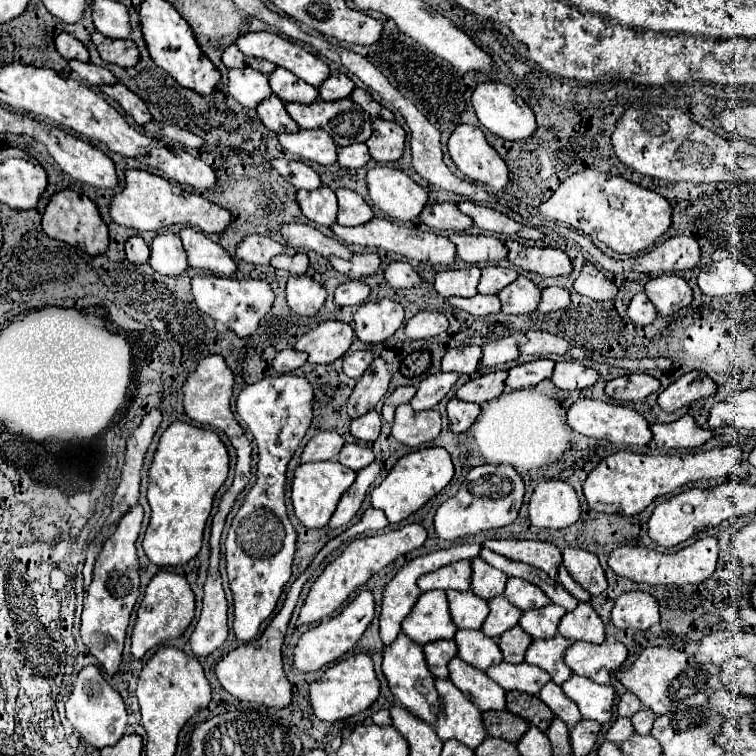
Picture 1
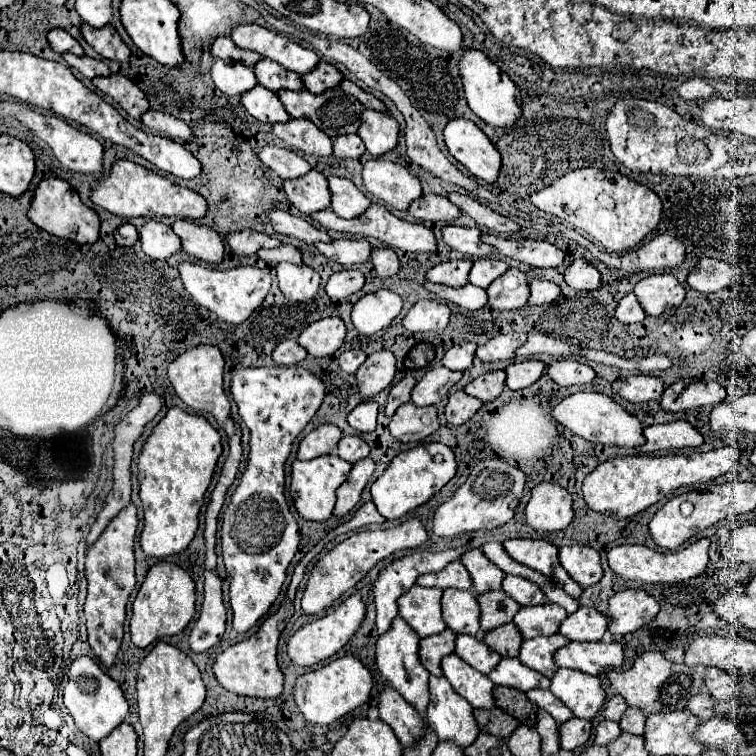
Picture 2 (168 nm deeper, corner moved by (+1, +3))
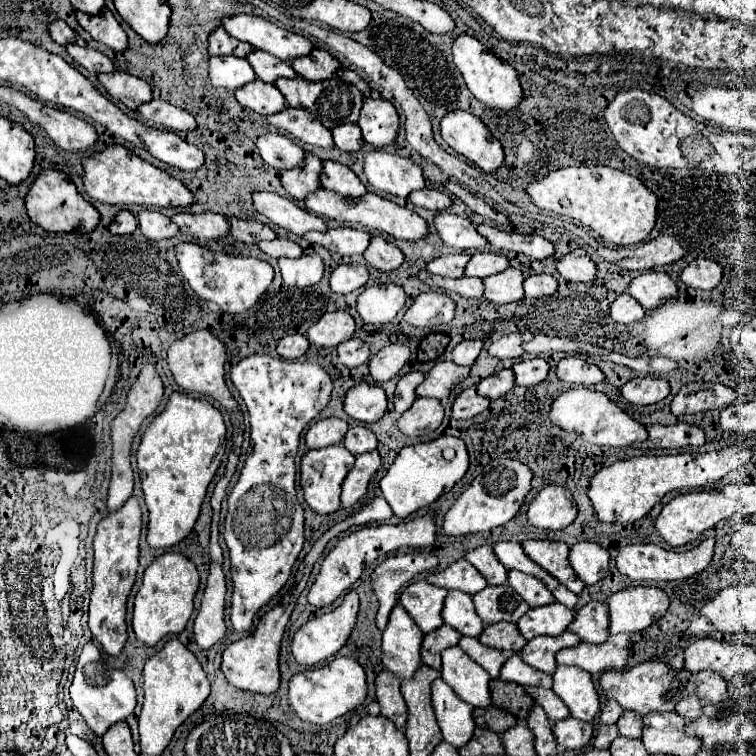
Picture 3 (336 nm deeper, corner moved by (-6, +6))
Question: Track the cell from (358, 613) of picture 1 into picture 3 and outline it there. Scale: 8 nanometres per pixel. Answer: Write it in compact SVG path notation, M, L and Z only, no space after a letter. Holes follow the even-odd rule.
M352 590L344 596L344 602L334 608L332 612L328 614L322 614L322 616L316 616L312 620L308 620L296 634L294 634L294 640L292 640L292 654L294 658L304 664L304 666L314 666L326 658L330 658L332 654L336 654L348 640L350 632L354 630L356 626L356 616L358 616L358 608L360 608L360 600L358 600L358 594Z

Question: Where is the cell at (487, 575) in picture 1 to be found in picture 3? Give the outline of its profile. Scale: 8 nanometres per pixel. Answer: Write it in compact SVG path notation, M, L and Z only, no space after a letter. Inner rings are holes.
M488 544L466 552L466 560L486 578L490 586L500 586L508 578L508 570L498 562L498 558L492 552L492 546Z

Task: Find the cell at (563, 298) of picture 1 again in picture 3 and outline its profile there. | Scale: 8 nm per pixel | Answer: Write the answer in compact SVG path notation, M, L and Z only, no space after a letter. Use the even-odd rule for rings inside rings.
M534 274L524 280L524 294L528 298L540 298L540 296L550 296L558 288L558 282L554 276L548 274Z

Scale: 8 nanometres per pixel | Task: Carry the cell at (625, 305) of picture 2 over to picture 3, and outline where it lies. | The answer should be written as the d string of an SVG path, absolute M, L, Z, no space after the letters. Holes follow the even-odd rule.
M624 292L610 304L610 316L614 322L630 324L630 322L638 322L640 318L644 318L644 308L640 306L640 302L636 302L636 298Z

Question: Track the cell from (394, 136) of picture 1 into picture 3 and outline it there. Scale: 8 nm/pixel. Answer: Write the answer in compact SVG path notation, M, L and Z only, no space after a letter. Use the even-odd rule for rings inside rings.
M364 98L358 126L368 144L376 148L384 148L396 142L400 120L396 108L388 100Z

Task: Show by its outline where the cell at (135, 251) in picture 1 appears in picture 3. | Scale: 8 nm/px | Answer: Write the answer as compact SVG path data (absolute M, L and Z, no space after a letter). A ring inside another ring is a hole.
M122 210L110 224L110 232L112 234L118 234L118 236L126 236L126 234L132 234L134 230L138 228L138 220L134 218L132 212L128 210Z

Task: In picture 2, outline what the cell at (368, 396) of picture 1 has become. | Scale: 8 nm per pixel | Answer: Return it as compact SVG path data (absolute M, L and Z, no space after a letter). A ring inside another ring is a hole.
M377 351L365 359L357 371L357 383L363 399L373 399L395 377L395 355L391 351Z

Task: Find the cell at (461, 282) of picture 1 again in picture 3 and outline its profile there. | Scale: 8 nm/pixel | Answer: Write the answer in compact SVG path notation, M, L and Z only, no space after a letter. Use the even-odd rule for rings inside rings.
M458 252L458 254L450 254L450 256L440 256L432 262L428 262L426 270L430 274L438 274L438 276L444 276L444 278L462 278L468 262L470 262L470 254Z

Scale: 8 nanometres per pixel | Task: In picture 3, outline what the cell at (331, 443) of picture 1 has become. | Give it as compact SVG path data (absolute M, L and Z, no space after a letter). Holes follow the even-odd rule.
M324 418L306 432L306 446L308 450L316 450L316 448L340 444L346 432L348 432L348 422L340 418Z

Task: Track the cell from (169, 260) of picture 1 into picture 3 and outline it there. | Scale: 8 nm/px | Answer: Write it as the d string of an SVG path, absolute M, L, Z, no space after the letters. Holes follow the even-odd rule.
M144 210L138 214L138 228L148 240L166 240L180 234L178 226L158 210Z

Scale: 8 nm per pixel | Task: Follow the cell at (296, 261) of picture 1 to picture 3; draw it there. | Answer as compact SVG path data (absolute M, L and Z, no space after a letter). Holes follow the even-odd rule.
M276 238L276 240L272 240L272 242L260 242L258 244L258 248L262 250L262 252L266 252L268 256L272 256L272 258L280 258L280 256L286 256L286 258L300 258L302 256L302 248L296 244L296 242L292 242L292 240L288 240L288 238Z

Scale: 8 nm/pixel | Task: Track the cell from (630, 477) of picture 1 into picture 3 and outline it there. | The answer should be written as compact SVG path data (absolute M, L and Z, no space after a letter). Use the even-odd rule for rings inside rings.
M742 446L724 448L718 452L706 454L672 454L672 456L634 456L630 460L614 462L612 466L602 468L590 480L588 496L596 510L598 520L602 522L636 522L644 518L668 492L682 488L698 488L712 482L718 482L722 476L730 474L738 466L750 460L752 452Z

